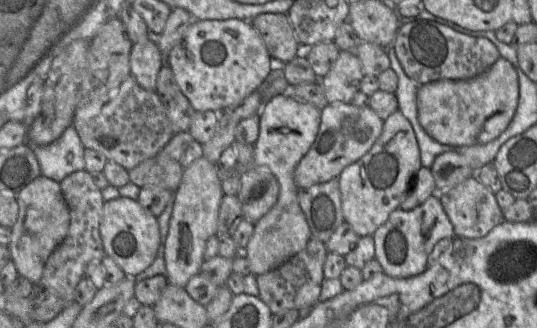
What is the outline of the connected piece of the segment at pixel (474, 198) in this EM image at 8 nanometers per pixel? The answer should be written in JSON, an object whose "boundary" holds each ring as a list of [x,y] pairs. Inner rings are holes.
{"boundary":[[[476,175],[467,178],[445,192],[436,192],[436,195],[439,195],[441,204],[453,225],[456,235],[478,239],[488,234],[491,229],[504,220],[495,194],[481,183]]]}

